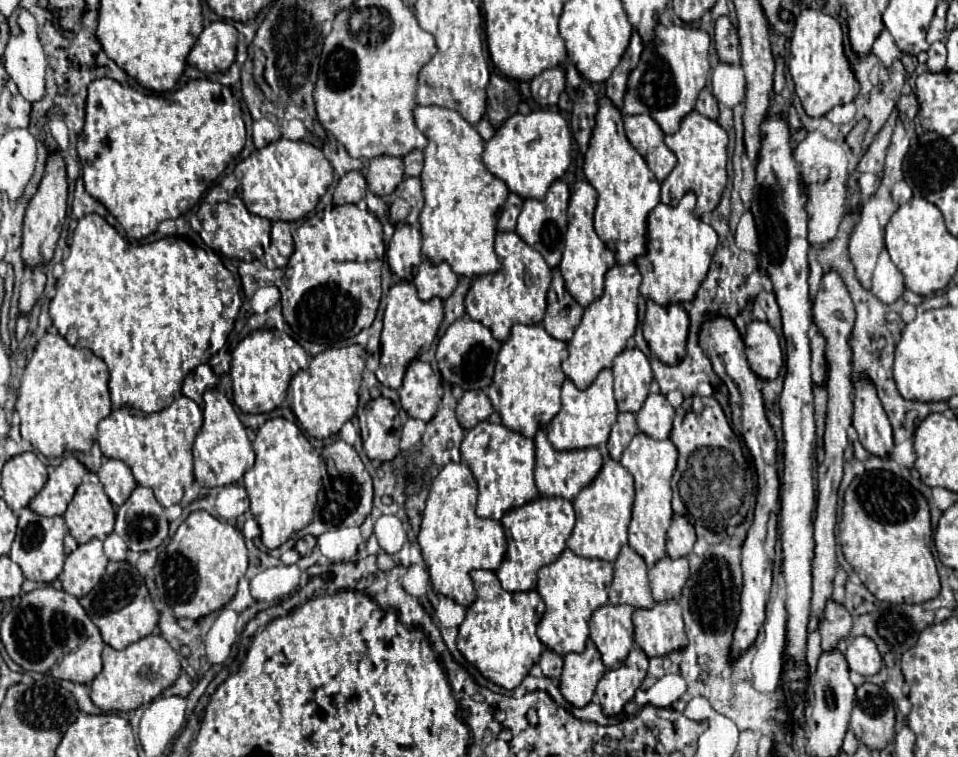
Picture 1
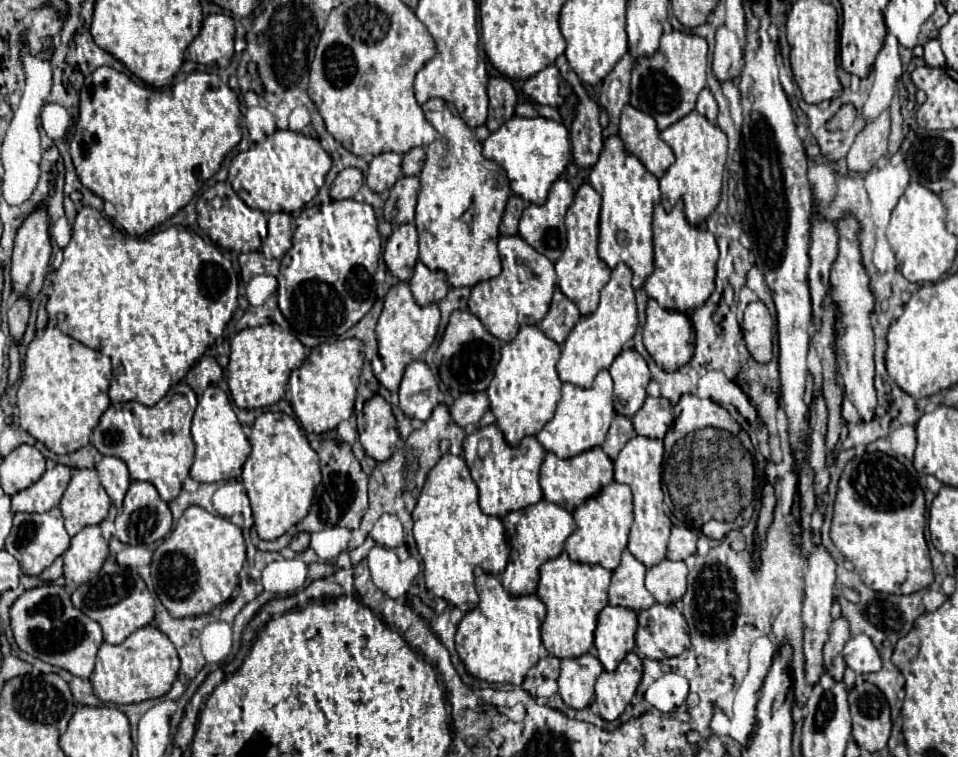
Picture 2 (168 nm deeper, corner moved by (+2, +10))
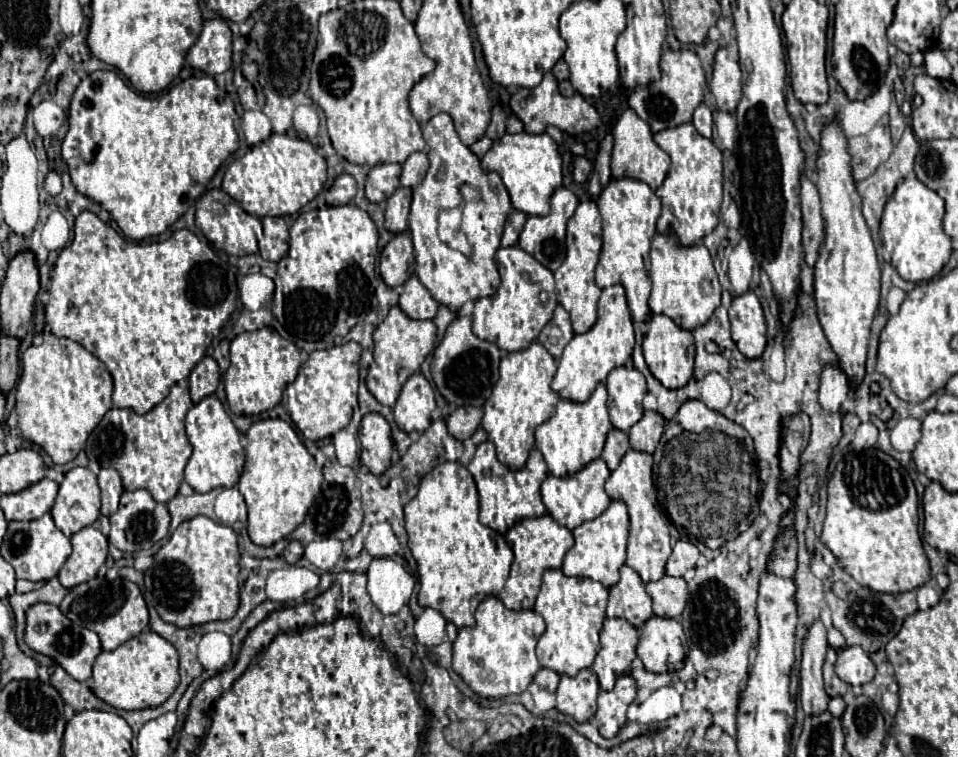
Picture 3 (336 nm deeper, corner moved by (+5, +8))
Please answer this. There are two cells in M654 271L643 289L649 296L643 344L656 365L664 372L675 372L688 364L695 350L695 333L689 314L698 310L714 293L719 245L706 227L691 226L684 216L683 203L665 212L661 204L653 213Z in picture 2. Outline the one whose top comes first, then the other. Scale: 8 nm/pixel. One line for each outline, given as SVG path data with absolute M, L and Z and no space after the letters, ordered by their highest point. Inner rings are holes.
M683 203L674 205L670 212L665 212L661 204L654 207L653 253L654 271L643 286L650 299L656 300L666 310L687 314L698 310L710 299L714 293L719 245L706 227L688 224Z
M649 299L646 323L643 325L643 344L656 365L664 372L675 372L688 364L695 350L695 333L689 314L666 310L654 299Z

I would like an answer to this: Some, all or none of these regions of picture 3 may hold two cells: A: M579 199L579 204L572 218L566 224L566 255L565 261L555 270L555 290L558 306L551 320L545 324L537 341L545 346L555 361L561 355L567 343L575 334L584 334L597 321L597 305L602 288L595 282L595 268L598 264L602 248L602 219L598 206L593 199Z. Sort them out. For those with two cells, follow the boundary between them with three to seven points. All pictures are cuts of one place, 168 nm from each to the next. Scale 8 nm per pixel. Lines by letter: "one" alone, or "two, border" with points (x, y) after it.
A: two, border (558, 304), (568, 313), (572, 330), (575, 333)

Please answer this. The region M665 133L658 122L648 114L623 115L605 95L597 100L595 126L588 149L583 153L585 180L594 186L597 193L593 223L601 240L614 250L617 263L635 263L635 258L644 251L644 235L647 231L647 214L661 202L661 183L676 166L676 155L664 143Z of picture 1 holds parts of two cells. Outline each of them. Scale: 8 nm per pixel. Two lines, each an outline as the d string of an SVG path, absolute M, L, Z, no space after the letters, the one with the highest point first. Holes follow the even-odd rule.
M605 95L597 100L595 126L588 149L583 153L585 180L594 186L597 193L593 223L601 240L614 250L617 263L635 263L635 258L644 251L644 235L647 231L647 214L661 202L661 183L648 168L644 157L630 144L623 126L623 112Z
M648 114L623 115L623 126L630 144L644 157L656 180L662 183L676 166L677 158L664 143L665 133L658 122Z

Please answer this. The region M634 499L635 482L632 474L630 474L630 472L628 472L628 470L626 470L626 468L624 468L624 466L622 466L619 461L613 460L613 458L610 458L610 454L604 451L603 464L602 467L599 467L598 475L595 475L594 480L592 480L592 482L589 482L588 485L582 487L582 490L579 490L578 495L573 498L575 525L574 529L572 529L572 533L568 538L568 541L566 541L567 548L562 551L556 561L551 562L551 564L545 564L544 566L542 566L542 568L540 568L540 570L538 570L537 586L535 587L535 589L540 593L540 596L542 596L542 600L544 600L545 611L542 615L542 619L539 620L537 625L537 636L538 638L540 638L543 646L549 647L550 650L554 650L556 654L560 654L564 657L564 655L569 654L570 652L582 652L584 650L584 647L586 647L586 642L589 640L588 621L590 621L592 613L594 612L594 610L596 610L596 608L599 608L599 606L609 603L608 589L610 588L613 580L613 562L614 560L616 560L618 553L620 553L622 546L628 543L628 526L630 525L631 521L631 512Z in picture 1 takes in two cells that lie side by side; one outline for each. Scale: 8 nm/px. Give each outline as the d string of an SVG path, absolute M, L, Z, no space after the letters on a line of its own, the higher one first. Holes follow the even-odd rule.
M603 452L603 464L598 475L579 490L573 498L575 525L566 546L583 558L606 560L613 563L622 546L628 543L628 526L635 499L635 482L632 474Z
M568 547L556 561L538 570L536 591L544 600L545 611L537 625L537 636L543 646L564 655L580 653L589 640L588 621L596 608L609 603L608 589L613 580L613 563L606 560L583 558Z

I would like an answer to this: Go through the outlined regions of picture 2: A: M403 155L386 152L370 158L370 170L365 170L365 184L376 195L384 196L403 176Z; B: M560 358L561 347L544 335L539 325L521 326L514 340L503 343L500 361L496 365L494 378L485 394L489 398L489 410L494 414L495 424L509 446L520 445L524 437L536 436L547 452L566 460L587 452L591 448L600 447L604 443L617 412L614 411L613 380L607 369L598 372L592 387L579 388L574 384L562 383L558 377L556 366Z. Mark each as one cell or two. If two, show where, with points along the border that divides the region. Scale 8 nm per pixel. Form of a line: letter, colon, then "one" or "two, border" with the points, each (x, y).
A: one
B: two, border (563, 383), (553, 415), (536, 435)

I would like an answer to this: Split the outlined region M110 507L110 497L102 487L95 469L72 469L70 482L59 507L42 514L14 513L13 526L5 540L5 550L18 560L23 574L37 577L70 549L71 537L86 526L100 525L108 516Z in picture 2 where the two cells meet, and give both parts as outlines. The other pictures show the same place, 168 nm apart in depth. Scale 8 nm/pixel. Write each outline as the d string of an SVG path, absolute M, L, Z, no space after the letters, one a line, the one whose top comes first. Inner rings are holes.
M72 469L71 479L60 500L59 509L70 537L90 525L100 525L111 507L97 471Z
M56 507L42 514L14 513L13 526L5 540L5 550L18 560L23 574L37 577L54 560L63 556L70 549L70 544L71 537L66 530L64 517L59 507Z

